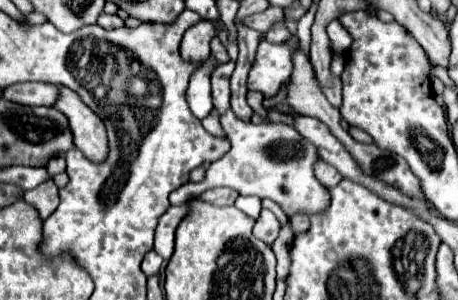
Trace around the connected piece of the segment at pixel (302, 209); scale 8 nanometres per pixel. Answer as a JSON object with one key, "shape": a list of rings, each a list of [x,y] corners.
{"shape":[[[232,111],[222,115],[220,123],[222,123],[222,127],[224,127],[224,131],[226,131],[226,135],[228,135],[228,139],[232,143],[232,149],[206,169],[204,181],[186,183],[184,187],[176,189],[170,195],[171,205],[186,203],[192,197],[198,197],[200,193],[204,193],[208,189],[214,189],[214,187],[230,187],[230,189],[236,189],[240,195],[256,195],[260,199],[268,197],[268,199],[272,199],[272,201],[276,201],[280,205],[280,209],[286,213],[286,217],[292,217],[296,213],[304,213],[304,215],[312,217],[316,213],[322,213],[330,205],[328,189],[314,177],[314,163],[320,159],[318,149],[308,139],[304,139],[294,127],[288,127],[288,125],[282,125],[282,123],[264,123],[264,131],[260,131],[258,125],[238,119]]]}

